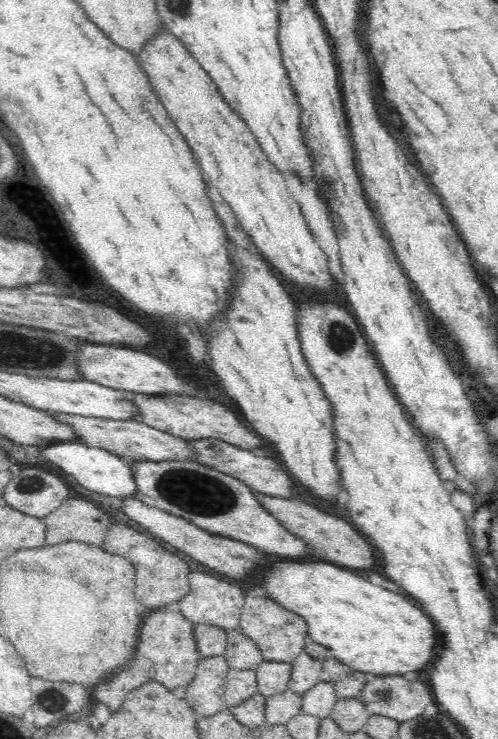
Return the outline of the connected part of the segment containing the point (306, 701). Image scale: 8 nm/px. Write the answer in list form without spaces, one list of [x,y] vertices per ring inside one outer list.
[[[321,680],[316,686],[310,688],[301,695],[301,712],[307,715],[317,716],[321,719],[329,716],[332,708],[339,699],[334,690],[334,684]]]

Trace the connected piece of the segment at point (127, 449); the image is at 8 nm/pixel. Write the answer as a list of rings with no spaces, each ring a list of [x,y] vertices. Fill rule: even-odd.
[[[48,412],[56,420],[65,422],[74,429],[74,433],[82,437],[82,442],[88,446],[107,450],[123,461],[153,460],[154,462],[168,462],[170,460],[196,461],[196,451],[190,447],[189,442],[178,436],[162,432],[140,420],[108,420],[107,418],[92,418],[90,416],[74,416],[61,413]]]

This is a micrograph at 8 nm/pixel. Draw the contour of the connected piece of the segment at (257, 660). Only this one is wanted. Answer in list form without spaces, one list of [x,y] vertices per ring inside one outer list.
[[[239,626],[227,629],[226,648],[222,655],[230,669],[254,669],[265,661],[256,642],[246,636]]]

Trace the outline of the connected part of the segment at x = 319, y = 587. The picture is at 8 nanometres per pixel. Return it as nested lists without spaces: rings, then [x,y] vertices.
[[[274,562],[262,574],[258,592],[306,619],[308,636],[353,670],[373,676],[400,676],[422,670],[435,658],[436,626],[420,608],[342,566]]]

